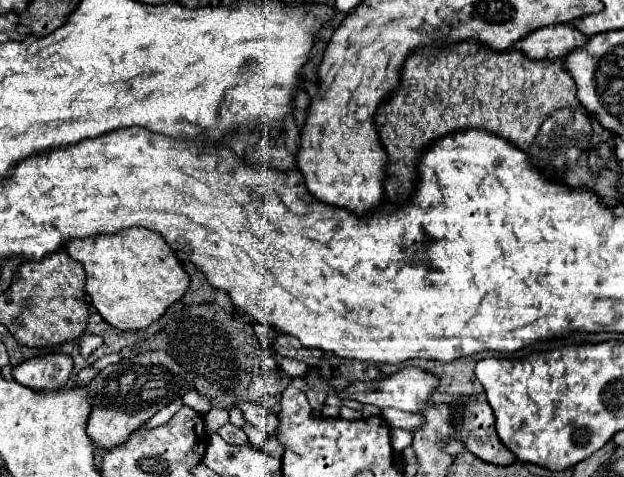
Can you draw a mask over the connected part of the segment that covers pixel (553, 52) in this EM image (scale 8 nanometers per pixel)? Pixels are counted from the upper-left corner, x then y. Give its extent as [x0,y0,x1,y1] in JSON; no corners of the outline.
[514,25,586,59]

